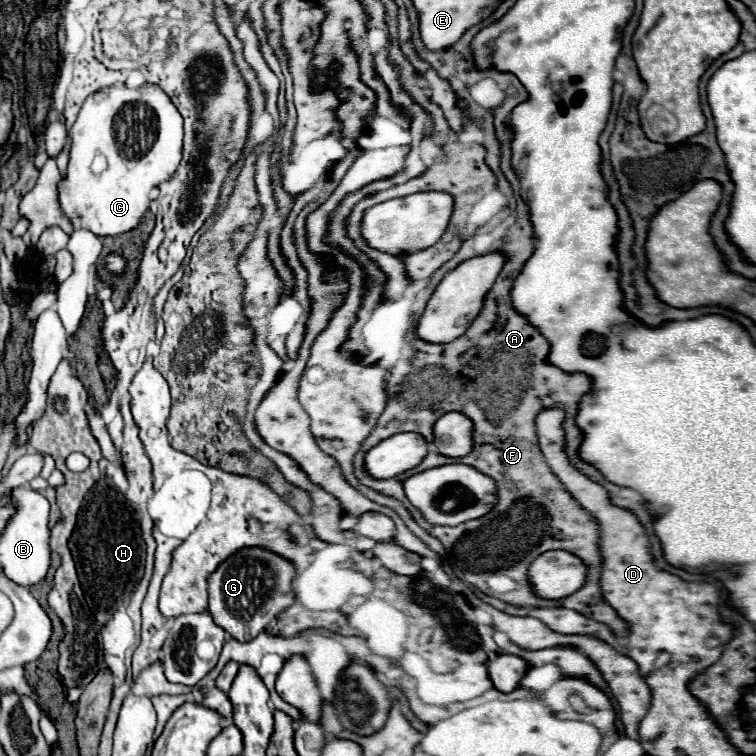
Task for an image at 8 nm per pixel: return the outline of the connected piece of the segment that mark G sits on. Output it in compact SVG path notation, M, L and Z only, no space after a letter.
M252 546L238 550L232 558L220 562L220 566L208 576L208 612L230 636L248 642L296 600L292 594L294 572L296 568L288 558L280 558L280 554L268 548Z

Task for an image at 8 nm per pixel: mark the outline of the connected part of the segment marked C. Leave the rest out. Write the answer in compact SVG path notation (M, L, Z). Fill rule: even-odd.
M142 84L140 88L106 86L90 94L72 126L70 162L66 174L58 182L58 204L66 218L72 222L74 230L86 228L96 236L120 236L140 226L144 214L150 206L150 190L160 182L168 180L182 154L182 116L160 90L160 86Z

